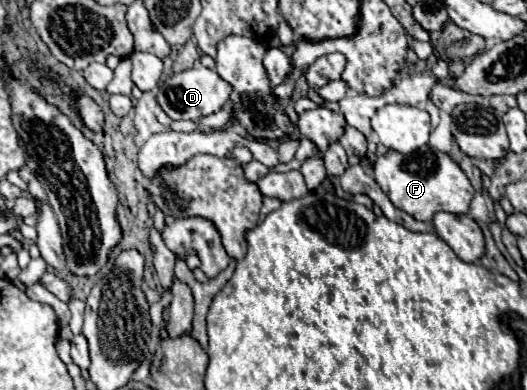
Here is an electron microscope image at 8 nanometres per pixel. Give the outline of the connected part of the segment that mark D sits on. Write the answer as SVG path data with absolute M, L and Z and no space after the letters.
M194 66L190 70L170 76L166 82L160 84L158 104L172 120L198 120L218 112L230 100L230 94L232 86L226 80L222 80L214 70L204 66Z

